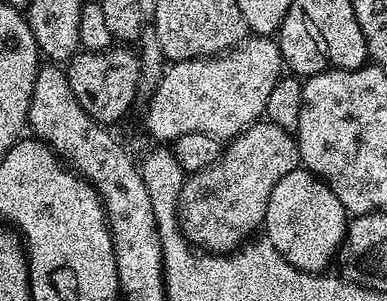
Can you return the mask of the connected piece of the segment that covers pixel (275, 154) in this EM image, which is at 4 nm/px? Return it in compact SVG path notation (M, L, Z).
M256 121L238 137L232 137L213 164L184 180L177 202L177 220L184 237L209 253L235 252L255 228L262 226L273 187L300 165L298 140L272 121Z

